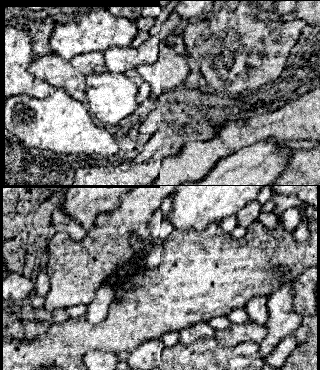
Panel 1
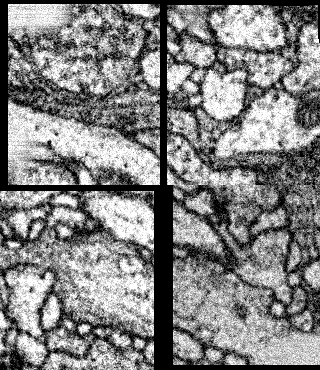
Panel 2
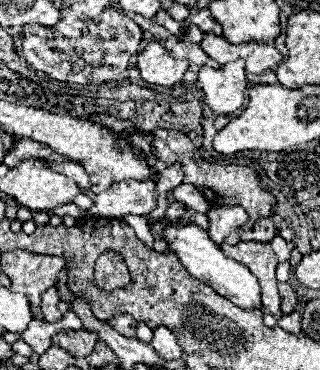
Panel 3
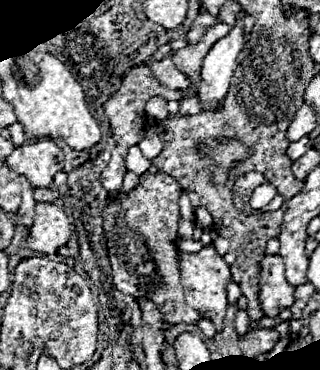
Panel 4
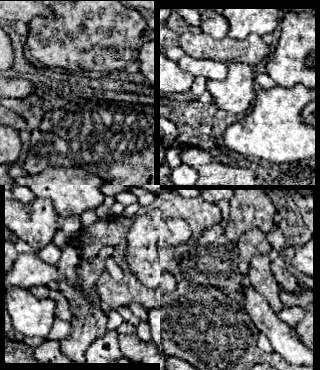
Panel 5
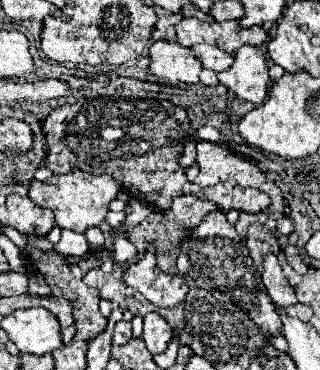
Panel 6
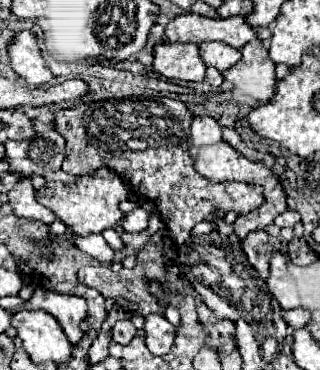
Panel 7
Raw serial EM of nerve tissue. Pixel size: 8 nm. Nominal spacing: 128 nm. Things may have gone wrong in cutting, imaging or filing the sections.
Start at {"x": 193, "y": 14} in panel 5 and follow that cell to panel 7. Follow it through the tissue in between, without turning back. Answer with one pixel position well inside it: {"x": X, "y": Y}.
{"x": 213, "y": 0}

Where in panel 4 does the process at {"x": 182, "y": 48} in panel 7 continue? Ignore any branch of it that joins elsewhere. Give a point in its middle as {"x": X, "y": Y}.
{"x": 52, "y": 229}

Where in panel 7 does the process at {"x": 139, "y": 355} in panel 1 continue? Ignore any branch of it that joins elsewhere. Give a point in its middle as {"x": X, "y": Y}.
{"x": 161, "y": 334}

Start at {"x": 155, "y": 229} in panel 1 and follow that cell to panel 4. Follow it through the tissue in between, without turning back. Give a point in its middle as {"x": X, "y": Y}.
{"x": 135, "y": 161}

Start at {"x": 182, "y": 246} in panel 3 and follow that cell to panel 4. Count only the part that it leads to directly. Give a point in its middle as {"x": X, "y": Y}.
{"x": 213, "y": 84}

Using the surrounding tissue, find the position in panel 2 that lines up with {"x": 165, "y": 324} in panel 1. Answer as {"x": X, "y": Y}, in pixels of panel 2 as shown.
{"x": 145, "y": 329}

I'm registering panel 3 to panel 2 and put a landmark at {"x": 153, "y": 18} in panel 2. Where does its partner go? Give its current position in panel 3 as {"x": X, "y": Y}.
{"x": 145, "y": 15}

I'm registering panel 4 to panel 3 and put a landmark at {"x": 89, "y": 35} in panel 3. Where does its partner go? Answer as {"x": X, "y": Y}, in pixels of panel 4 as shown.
{"x": 51, "y": 310}

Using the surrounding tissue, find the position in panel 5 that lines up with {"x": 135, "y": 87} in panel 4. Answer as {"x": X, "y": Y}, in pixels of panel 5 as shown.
{"x": 252, "y": 206}

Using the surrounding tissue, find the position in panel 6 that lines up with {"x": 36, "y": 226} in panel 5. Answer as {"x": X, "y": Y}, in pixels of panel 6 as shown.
{"x": 32, "y": 234}

